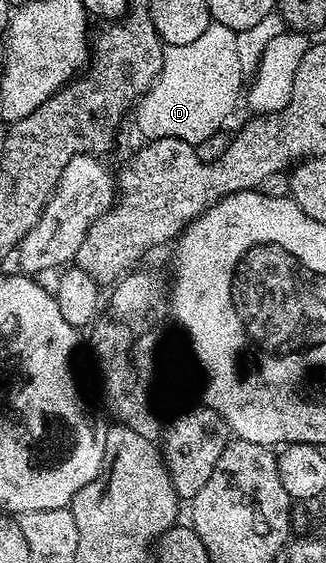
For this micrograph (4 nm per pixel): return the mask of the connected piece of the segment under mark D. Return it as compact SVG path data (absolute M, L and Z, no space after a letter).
M213 22L197 42L185 46L173 44L164 51L159 75L137 104L139 117L135 124L144 132L144 137L181 138L199 146L226 122L235 103L238 100L240 103L245 88L245 73L237 56L235 35L229 26Z

